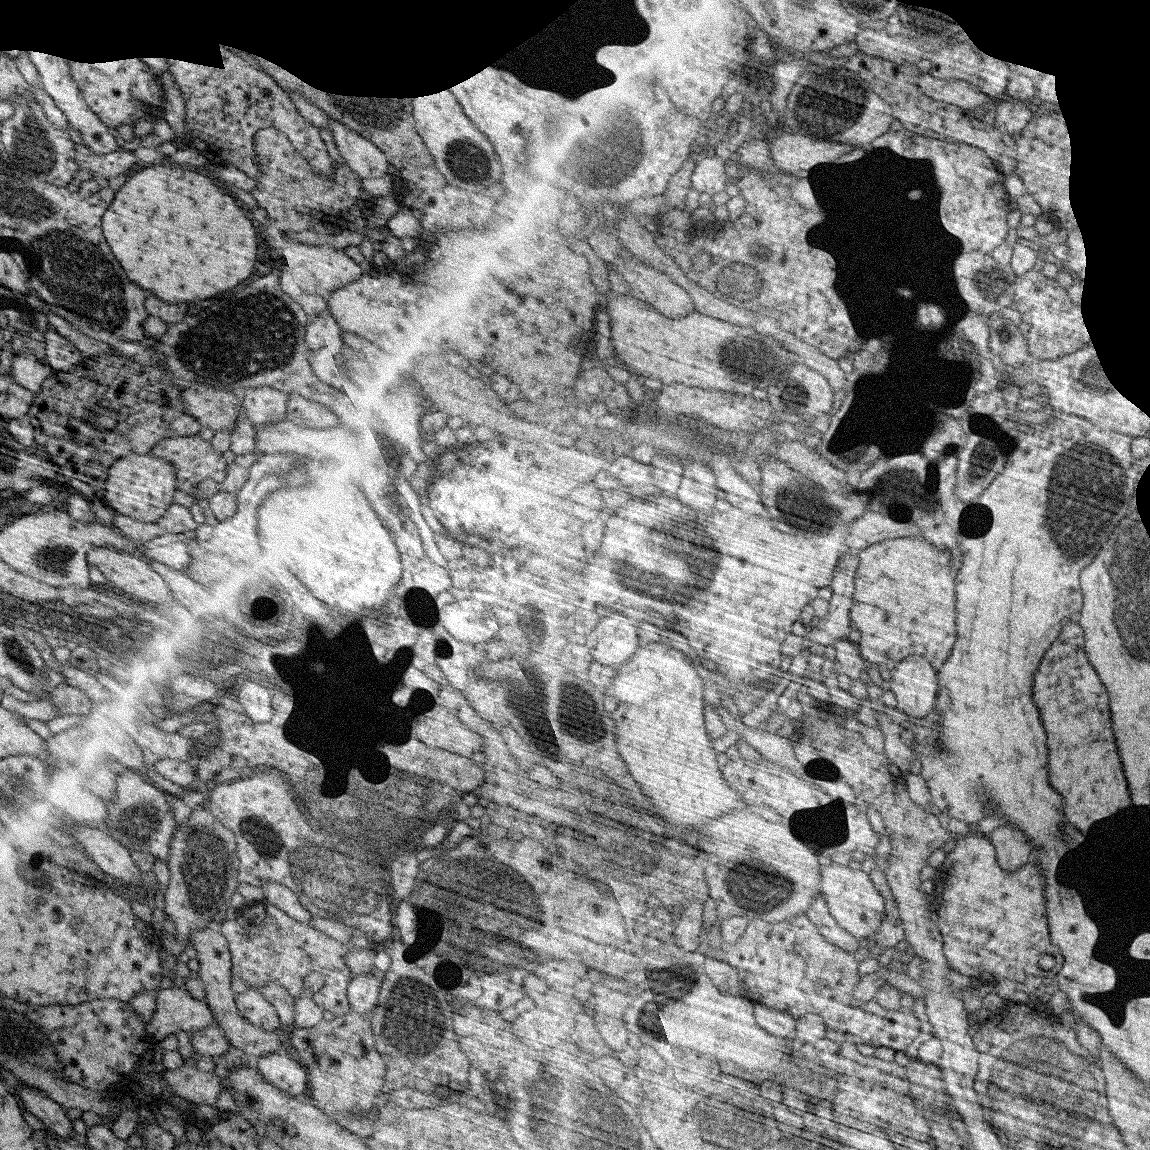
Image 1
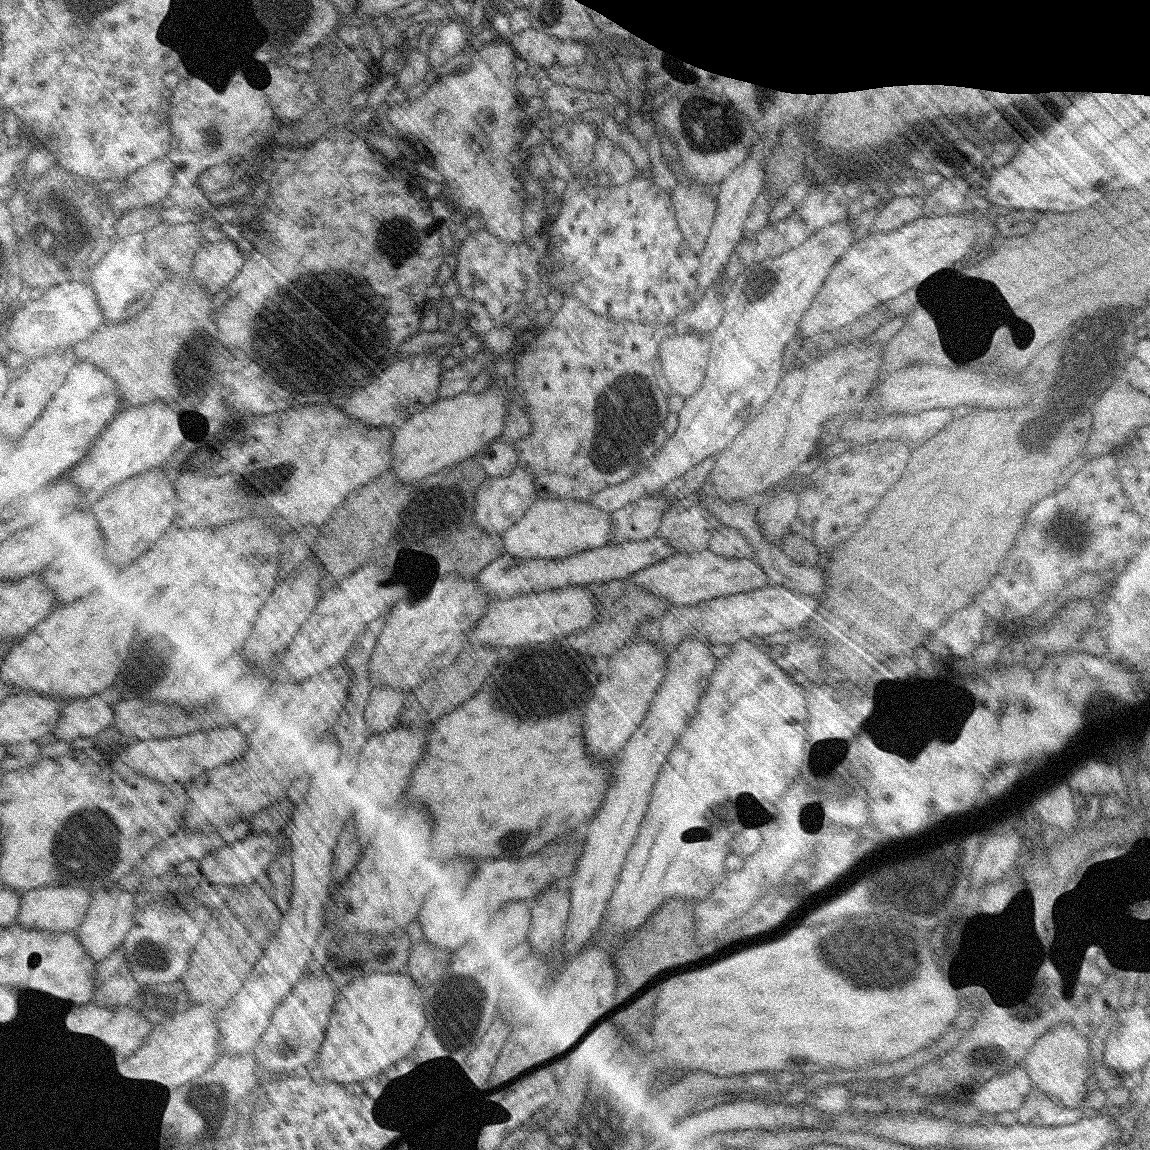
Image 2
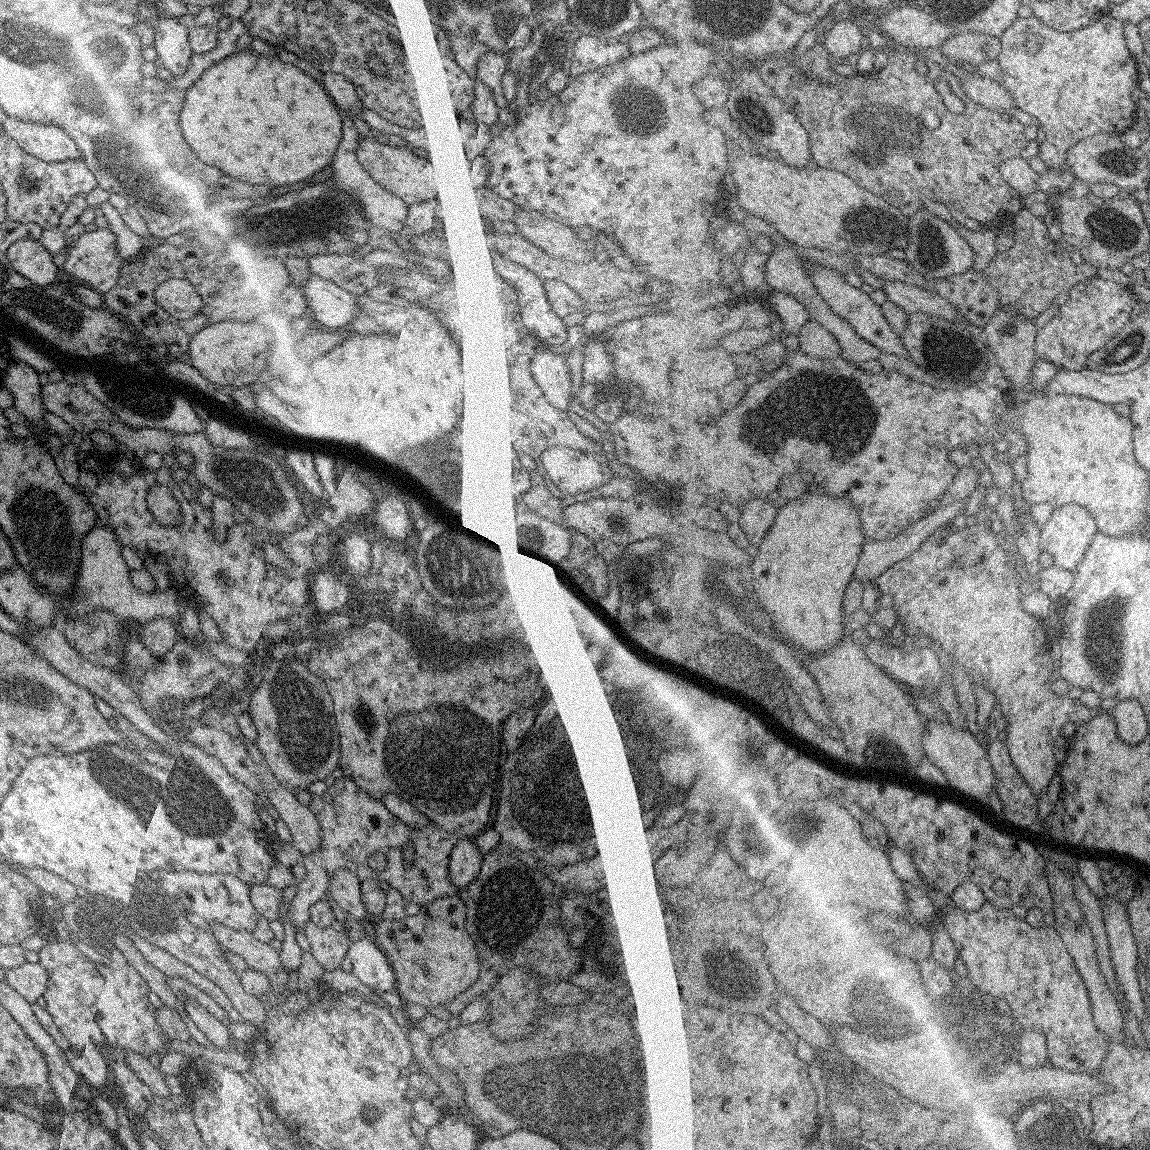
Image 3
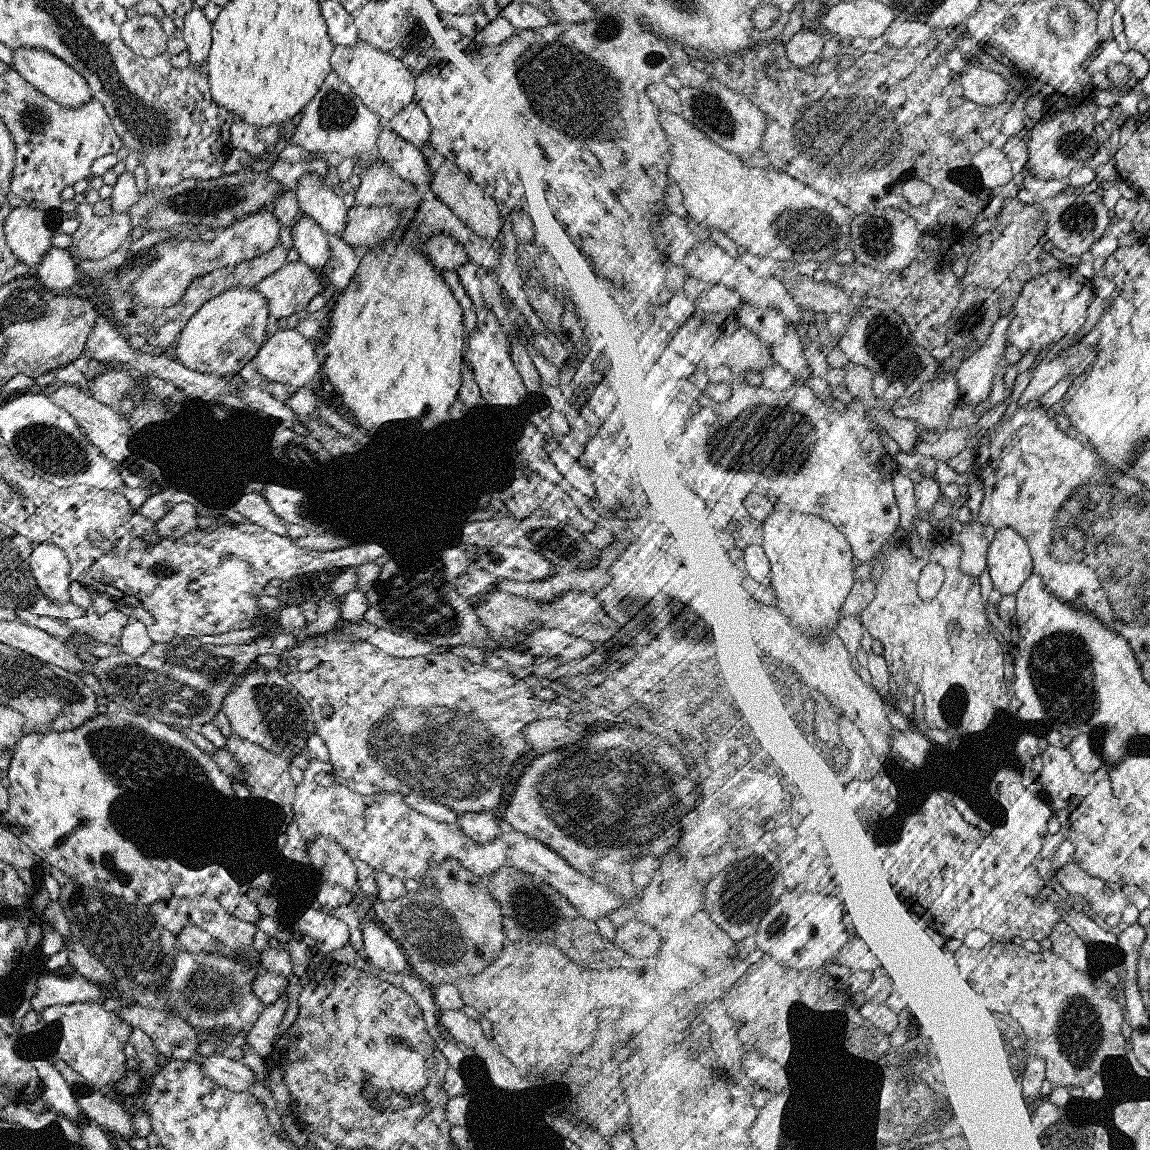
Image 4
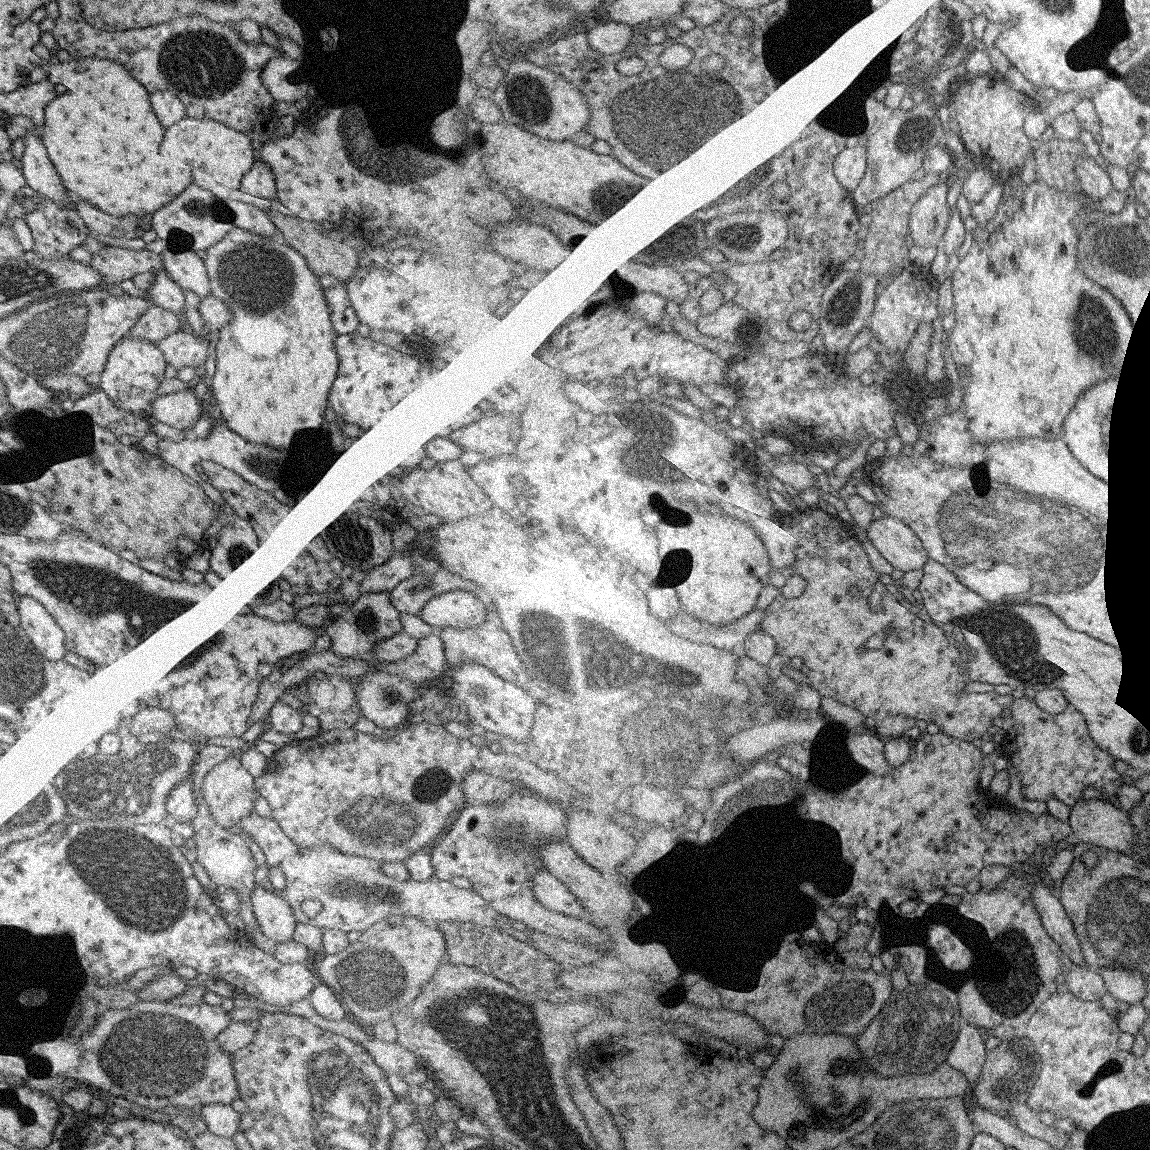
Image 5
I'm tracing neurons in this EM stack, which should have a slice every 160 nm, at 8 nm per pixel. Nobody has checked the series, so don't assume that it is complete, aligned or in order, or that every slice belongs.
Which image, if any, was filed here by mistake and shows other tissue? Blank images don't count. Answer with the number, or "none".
2

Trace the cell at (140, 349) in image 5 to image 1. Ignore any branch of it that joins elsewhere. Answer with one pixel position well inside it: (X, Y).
(138, 487)

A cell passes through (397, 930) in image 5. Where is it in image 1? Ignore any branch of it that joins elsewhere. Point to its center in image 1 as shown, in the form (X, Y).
(345, 1074)

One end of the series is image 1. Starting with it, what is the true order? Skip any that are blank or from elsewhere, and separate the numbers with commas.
1, 3, 4, 5

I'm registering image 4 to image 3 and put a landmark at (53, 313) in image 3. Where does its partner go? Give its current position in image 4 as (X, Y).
(37, 317)

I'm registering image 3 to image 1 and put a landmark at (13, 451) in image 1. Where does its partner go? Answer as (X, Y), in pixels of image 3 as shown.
(93, 328)

